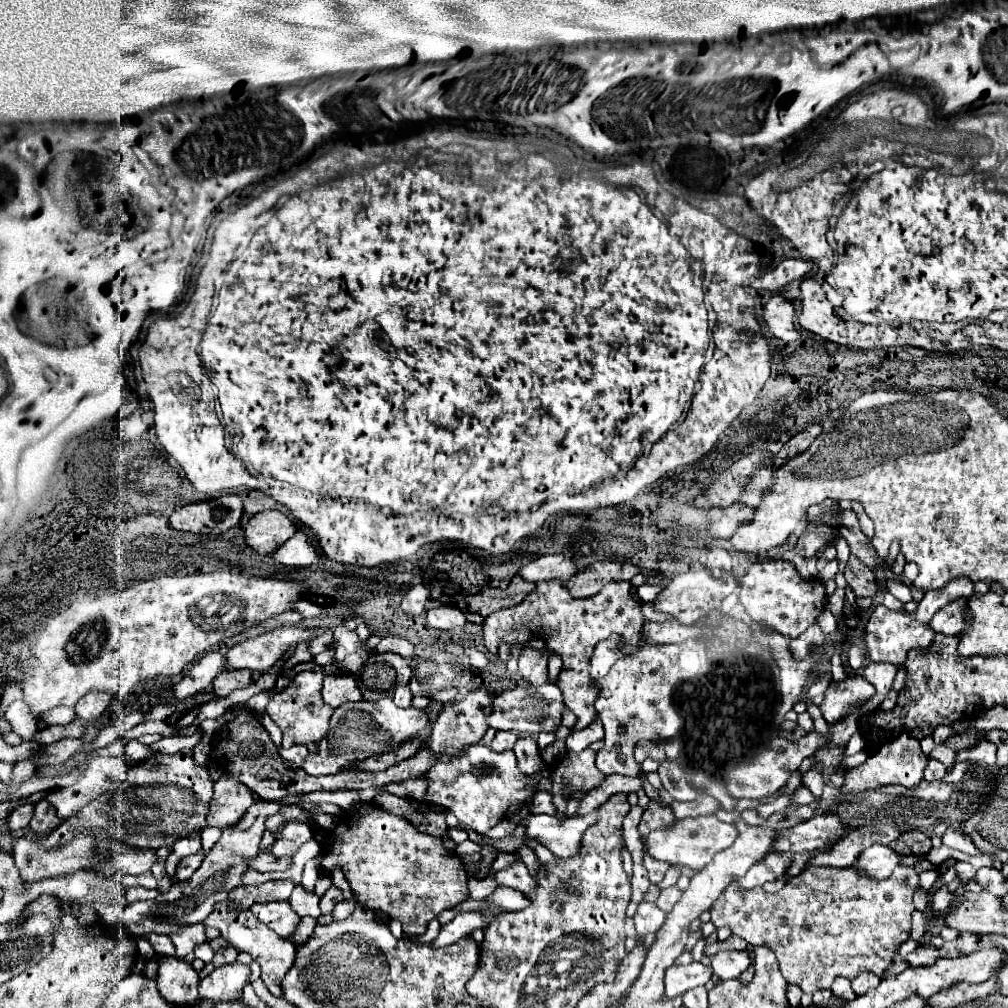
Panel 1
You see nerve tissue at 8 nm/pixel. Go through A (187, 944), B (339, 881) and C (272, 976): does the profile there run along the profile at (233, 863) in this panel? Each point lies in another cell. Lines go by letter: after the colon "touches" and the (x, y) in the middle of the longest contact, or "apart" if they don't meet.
A: touches (185, 926)
B: apart
C: touches (212, 909)

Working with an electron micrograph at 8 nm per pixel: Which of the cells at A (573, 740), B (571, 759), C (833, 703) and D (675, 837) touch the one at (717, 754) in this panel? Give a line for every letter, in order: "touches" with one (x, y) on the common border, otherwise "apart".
A: touches (602, 725)
B: touches (596, 766)
C: apart
D: apart

